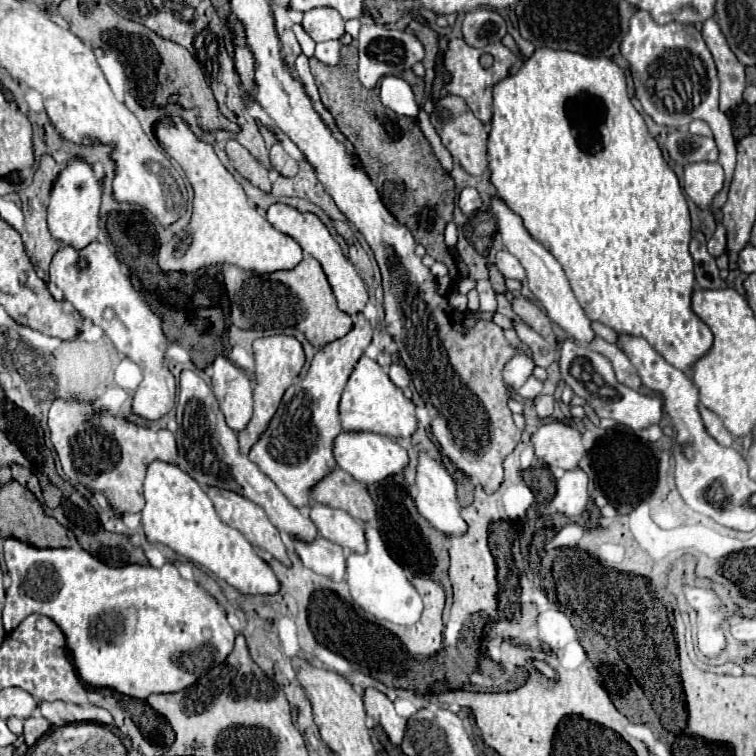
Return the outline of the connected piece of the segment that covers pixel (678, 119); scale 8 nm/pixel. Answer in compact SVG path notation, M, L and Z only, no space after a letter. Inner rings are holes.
M637 10L629 20L629 32L621 40L621 54L629 62L637 96L647 98L639 100L643 110L657 124L667 128L683 128L689 126L693 120L705 120L711 126L715 134L715 144L719 148L719 164L725 170L725 188L721 194L715 196L713 202L713 210L721 208L727 200L729 182L735 170L737 146L731 134L731 122L719 110L719 78L701 32L691 24L687 24L685 28L679 22L659 26L651 20L647 12Z

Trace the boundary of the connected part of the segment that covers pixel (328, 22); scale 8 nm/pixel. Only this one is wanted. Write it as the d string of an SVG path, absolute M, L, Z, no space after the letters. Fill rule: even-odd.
M313 8L303 16L303 28L315 42L335 40L345 34L343 18L333 8Z

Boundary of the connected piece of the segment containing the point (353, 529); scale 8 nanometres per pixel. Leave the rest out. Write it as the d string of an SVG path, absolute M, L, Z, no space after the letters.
M311 502L309 518L317 526L317 534L343 546L349 552L363 554L365 552L365 536L363 524L351 518L345 510L337 510L319 502Z

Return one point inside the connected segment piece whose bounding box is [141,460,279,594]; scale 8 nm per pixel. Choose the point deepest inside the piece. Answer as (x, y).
(178, 513)

